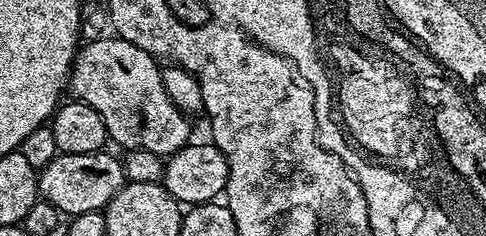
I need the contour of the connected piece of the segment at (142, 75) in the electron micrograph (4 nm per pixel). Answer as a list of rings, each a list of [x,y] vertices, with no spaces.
[[[112,34],[105,40],[92,40],[86,44],[72,61],[67,91],[73,92],[79,103],[102,114],[102,122],[106,122],[113,145],[121,144],[124,150],[150,150],[167,158],[193,139],[192,124],[188,121],[191,119],[170,102],[166,86],[162,86],[161,65],[156,57]]]

